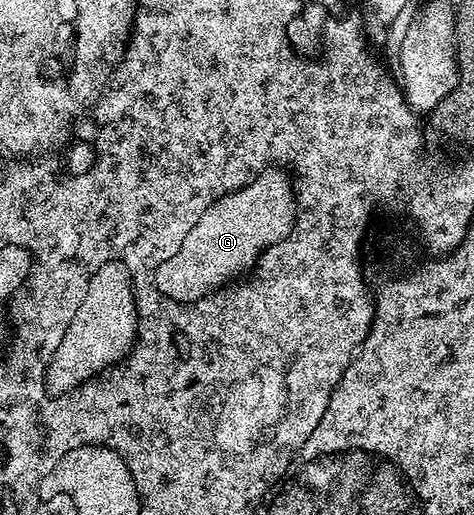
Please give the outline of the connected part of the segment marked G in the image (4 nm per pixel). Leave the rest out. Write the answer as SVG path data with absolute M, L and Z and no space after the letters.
M267 167L250 185L228 193L203 211L199 223L187 231L183 247L179 247L171 259L159 263L153 272L157 290L169 300L182 303L209 296L217 281L225 281L229 273L237 273L241 265L249 265L249 257L253 257L265 241L281 237L281 233L289 229L289 217L293 217L289 185L285 185L285 177L281 177L281 167Z

